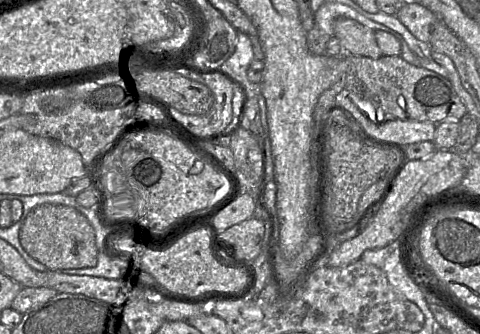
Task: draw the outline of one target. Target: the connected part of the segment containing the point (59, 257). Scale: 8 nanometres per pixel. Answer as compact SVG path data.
M50 203L35 207L22 221L19 240L26 253L50 271L91 268L98 262L94 230L73 207Z

